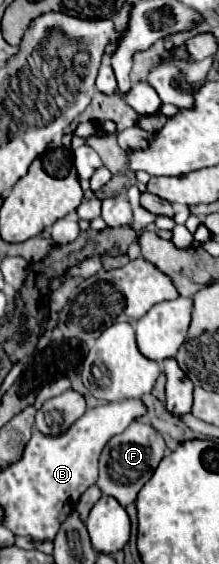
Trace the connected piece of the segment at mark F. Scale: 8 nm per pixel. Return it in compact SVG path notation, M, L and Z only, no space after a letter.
M131 423L125 433L115 435L105 445L101 457L99 457L99 479L97 485L105 495L115 497L123 507L133 503L141 491L141 487L151 479L153 471L157 469L159 461L165 455L165 441L159 431L155 431L151 425L145 423Z

